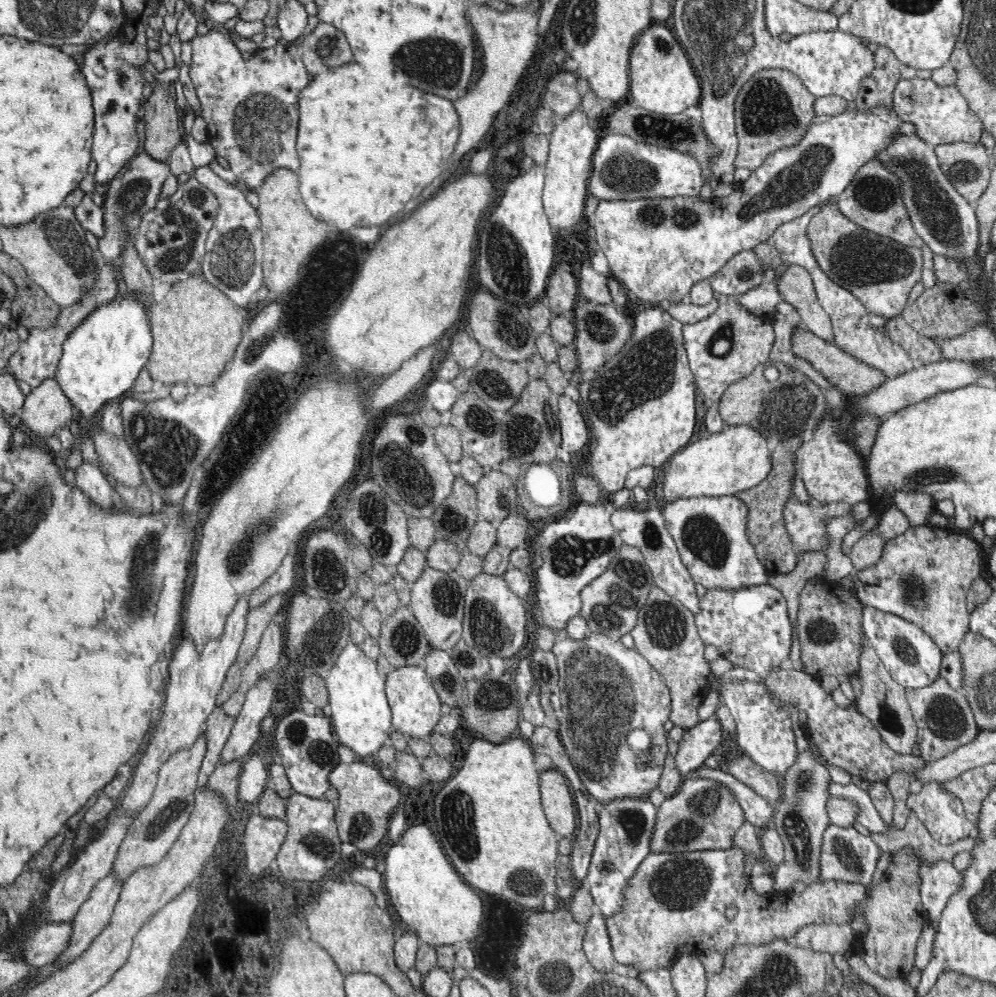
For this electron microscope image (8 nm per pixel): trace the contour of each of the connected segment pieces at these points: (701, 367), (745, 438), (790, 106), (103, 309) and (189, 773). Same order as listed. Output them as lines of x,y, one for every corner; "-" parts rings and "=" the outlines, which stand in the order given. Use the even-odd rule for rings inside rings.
722,299
718,308
716,308
716,312
709,318
697,324
683,325
683,338
696,387
698,387
702,395
706,395
713,402
718,403
734,382
752,374
760,364
768,365
771,363
770,354
775,342
775,333
770,315
754,314
754,312
751,312
733,299
=
748,425
724,426
709,438
684,446
665,465
662,494
666,502
679,498
732,496
754,488
773,468
773,454
768,440
=
768,68
756,72
750,80
746,80
738,90
734,102
738,137
734,168
756,170
772,152
784,146
796,146
816,123
814,100
817,100
817,97
806,90
800,78
788,70
=
129,290
126,296
116,296
112,302
106,302
98,306
90,317
80,323
68,336
62,346
62,357
57,364
55,379
60,385
68,401
72,403
77,420
87,420
88,425
99,420
104,405
110,402
122,401
127,395
132,395
131,389
138,378
138,373
146,367
153,350
153,335
149,322
148,310
141,304
139,298
135,298
=
204,732
187,749
175,752
168,762
158,770
158,782
147,806
139,812
132,826
125,835
113,865
110,876
117,880
126,880
136,870
144,866
157,864
172,848
195,810
195,793
198,786
198,772
206,754

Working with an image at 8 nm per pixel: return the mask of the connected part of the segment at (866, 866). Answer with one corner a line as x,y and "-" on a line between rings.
829,824
823,837
820,860
821,881
841,881
867,887
872,883
881,851
871,836
864,836
852,827
838,827

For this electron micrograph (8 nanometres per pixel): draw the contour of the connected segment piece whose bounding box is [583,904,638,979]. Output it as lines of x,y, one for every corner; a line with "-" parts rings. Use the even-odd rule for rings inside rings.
594,904
594,914
586,922
586,936
584,936
583,943
587,960
601,973
624,973
636,979
638,972
636,968
629,969
616,961
612,951
608,925
606,925
604,918
600,908

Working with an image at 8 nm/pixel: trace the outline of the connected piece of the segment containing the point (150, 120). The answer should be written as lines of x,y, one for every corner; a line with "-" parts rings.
160,81
159,84
159,87
154,87
153,93
143,101
141,135
143,150
153,156
154,160
166,162
170,158
173,148
183,140
180,135
182,123
181,114
176,109
176,98
170,96
164,82

